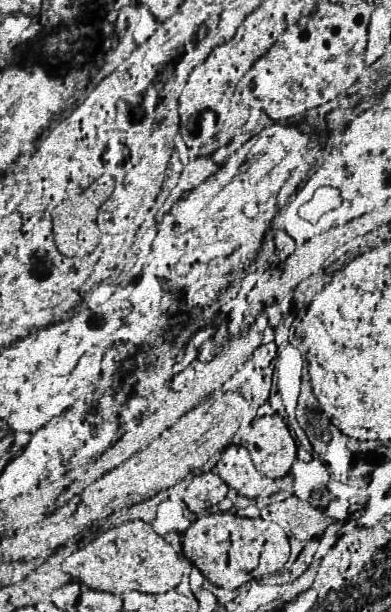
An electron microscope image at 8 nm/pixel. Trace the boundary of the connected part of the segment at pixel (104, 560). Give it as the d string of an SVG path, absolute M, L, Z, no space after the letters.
M128 520L96 536L84 548L74 552L64 562L64 570L90 588L102 588L122 596L132 590L160 594L174 590L182 582L184 562L176 548L160 536L152 524L146 524L144 520Z

